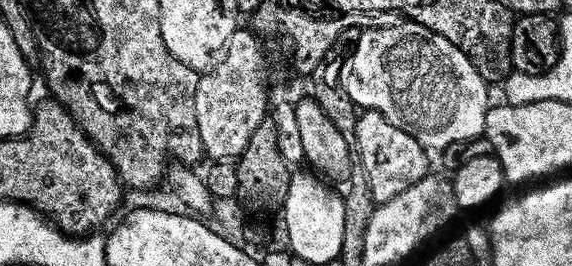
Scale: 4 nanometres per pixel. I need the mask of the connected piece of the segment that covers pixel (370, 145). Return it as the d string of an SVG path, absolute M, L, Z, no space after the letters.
M364 110L358 120L356 129L355 153L358 155L358 166L362 171L362 177L368 182L370 196L376 204L394 200L410 184L418 184L428 173L429 151L419 142L410 136L402 128L390 124L386 116L377 110Z

